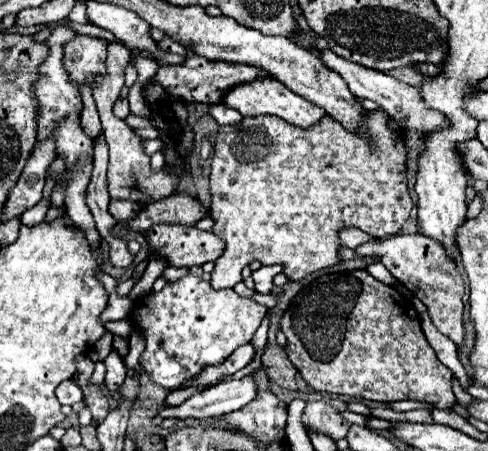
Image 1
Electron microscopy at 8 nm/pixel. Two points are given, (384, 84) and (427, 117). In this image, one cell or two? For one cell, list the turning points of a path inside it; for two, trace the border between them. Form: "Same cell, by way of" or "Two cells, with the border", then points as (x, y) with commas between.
Same cell, by way of (404, 98)

